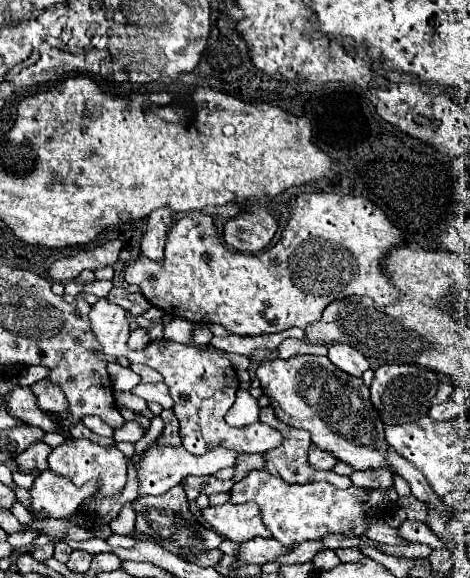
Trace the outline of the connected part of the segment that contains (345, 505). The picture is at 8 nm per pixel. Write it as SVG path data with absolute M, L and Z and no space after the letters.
M254 469L244 479L234 483L230 489L230 501L232 503L256 503L260 507L260 517L274 539L278 539L284 545L298 545L304 539L318 539L328 533L342 533L342 531L354 531L356 535L364 533L364 523L368 523L370 517L386 515L388 505L382 503L384 493L378 489L362 489L362 487L350 487L350 489L336 489L328 483L308 483L308 485L290 485L282 481L280 477L270 475L266 469Z

